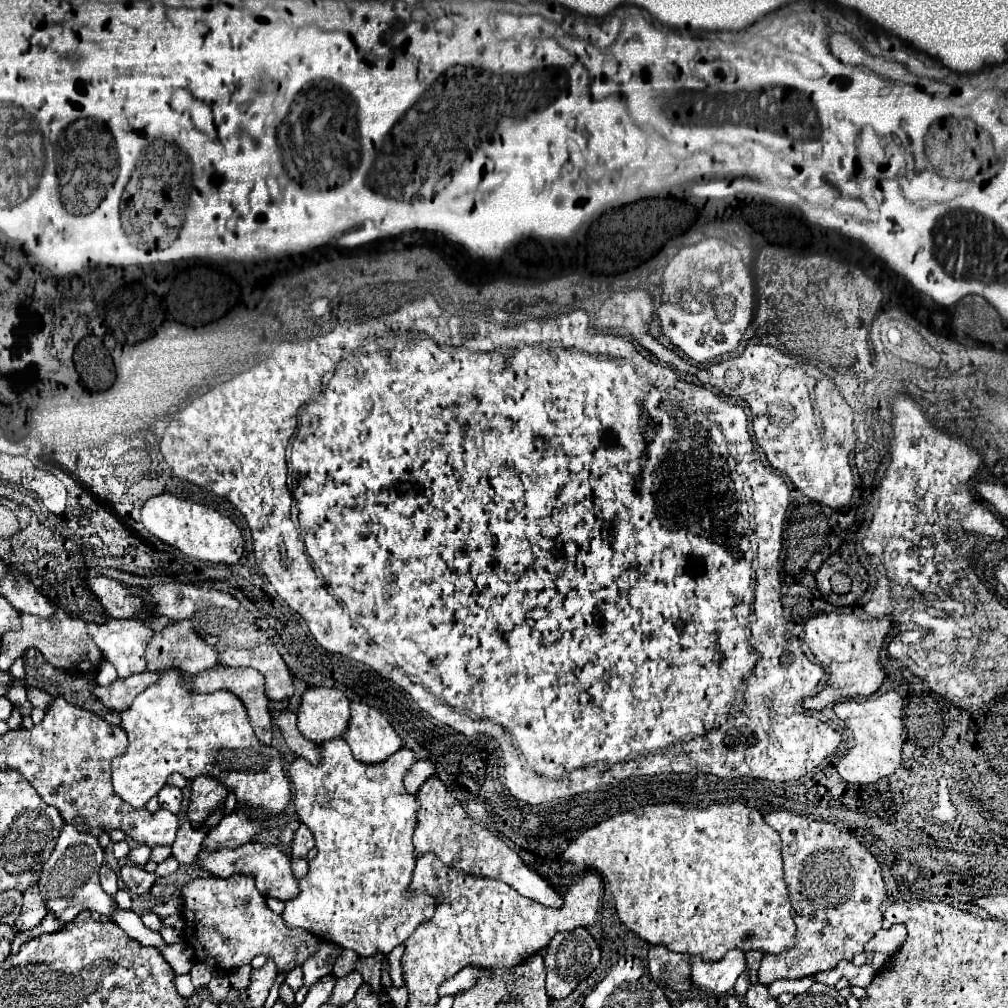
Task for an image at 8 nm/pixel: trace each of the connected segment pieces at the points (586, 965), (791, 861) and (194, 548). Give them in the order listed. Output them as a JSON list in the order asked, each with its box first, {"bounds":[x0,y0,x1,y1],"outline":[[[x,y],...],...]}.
[{"bounds":[544,927,600,999],"outline":[[[578,927],[570,933],[558,933],[550,945],[546,947],[544,951],[544,967],[546,967],[546,989],[548,989],[548,995],[552,999],[564,999],[568,997],[574,987],[578,983],[582,983],[598,965],[600,961],[600,947],[598,943],[594,941],[594,937],[584,929],[584,927]]]},{"bounds":[758,813,886,985],"outline":[[[786,813],[766,815],[766,823],[780,833],[782,839],[782,861],[784,879],[788,881],[792,915],[796,923],[796,945],[780,955],[764,955],[758,969],[758,981],[770,985],[776,979],[802,979],[812,977],[820,971],[832,969],[840,959],[852,959],[856,953],[864,953],[866,943],[882,927],[880,905],[886,895],[882,869],[876,857],[848,831],[838,829],[830,821],[816,821],[808,815]]]},{"bounds":[142,493,243,565],"outline":[[[160,493],[160,495],[150,497],[146,501],[146,505],[142,507],[142,523],[160,541],[164,541],[164,543],[180,549],[184,555],[196,557],[200,561],[234,565],[240,561],[243,554],[242,532],[228,517],[220,515],[218,511],[214,511],[202,503],[192,503],[192,501],[180,499],[174,493]]]}]

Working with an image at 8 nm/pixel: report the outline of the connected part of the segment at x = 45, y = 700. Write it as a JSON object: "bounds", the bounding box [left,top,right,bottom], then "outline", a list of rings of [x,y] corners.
{"bounds":[26,689,54,709],"outline":[[[26,689],[26,693],[28,693],[30,703],[32,703],[34,707],[40,707],[40,709],[46,709],[46,707],[54,701],[52,695],[48,695],[48,693],[44,693],[44,691],[38,691],[38,689]]]}

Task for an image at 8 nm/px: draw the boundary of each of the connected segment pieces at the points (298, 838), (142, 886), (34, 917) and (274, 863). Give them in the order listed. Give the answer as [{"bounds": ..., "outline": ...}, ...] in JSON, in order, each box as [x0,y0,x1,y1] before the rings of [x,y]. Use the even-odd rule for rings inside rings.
[{"bounds":[292,823,314,857],"outline":[[[300,823],[300,827],[294,833],[294,841],[292,841],[292,855],[294,857],[306,857],[306,853],[314,847],[314,835],[310,833],[310,829]]]},{"bounds":[120,865,158,895],"outline":[[[122,865],[120,867],[120,877],[122,881],[126,883],[126,887],[136,893],[136,895],[142,895],[142,893],[148,893],[150,887],[156,883],[158,875],[156,873],[148,873],[144,871],[144,867],[140,865]]]},{"bounds":[16,883,46,931],"outline":[[[38,883],[30,885],[30,889],[26,893],[22,893],[22,897],[26,897],[26,903],[24,903],[22,913],[16,921],[18,931],[26,931],[26,929],[36,927],[42,921],[42,917],[46,915],[46,903],[44,903],[44,897],[40,893]]]},{"bounds":[198,843,300,901],"outline":[[[246,843],[240,845],[236,849],[220,849],[220,851],[200,851],[198,853],[198,863],[208,869],[212,875],[216,877],[232,877],[232,875],[252,875],[256,881],[256,889],[260,889],[260,893],[264,897],[274,897],[280,901],[290,901],[294,897],[298,897],[300,887],[298,887],[298,879],[294,877],[292,869],[290,869],[290,857],[276,845],[268,845],[268,843]],[[256,869],[264,869],[258,877],[256,877]]]}]

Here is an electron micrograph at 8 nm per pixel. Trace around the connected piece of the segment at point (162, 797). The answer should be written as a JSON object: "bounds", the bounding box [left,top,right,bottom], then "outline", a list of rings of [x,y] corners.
{"bounds":[158,785,184,813],"outline":[[[166,785],[166,787],[158,793],[160,809],[168,809],[170,813],[180,813],[182,801],[184,801],[182,789],[178,789],[178,787],[174,787],[174,785]]]}

